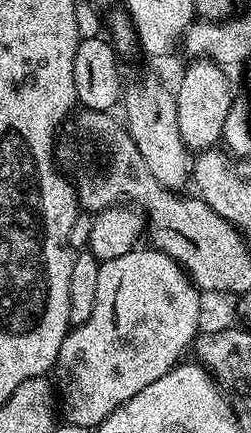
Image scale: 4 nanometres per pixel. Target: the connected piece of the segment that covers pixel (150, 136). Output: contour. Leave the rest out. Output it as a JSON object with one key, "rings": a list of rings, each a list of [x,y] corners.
{"rings":[[[143,78],[126,87],[121,98],[121,110],[127,113],[125,125],[153,180],[157,180],[157,184],[161,184],[166,190],[182,191],[182,186],[189,182],[189,151],[177,128],[174,93],[170,89],[167,91],[155,78]]]}

